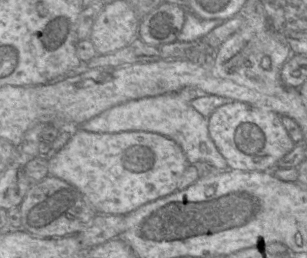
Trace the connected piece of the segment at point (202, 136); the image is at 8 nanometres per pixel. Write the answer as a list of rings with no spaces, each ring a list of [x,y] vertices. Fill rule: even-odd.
[[[167,93],[125,102],[102,112],[83,123],[79,128],[93,133],[127,131],[157,133],[176,142],[183,150],[190,165],[206,162],[220,171],[229,169],[226,159],[218,151],[209,135],[208,118],[202,116],[190,103],[185,102],[178,93]]]

